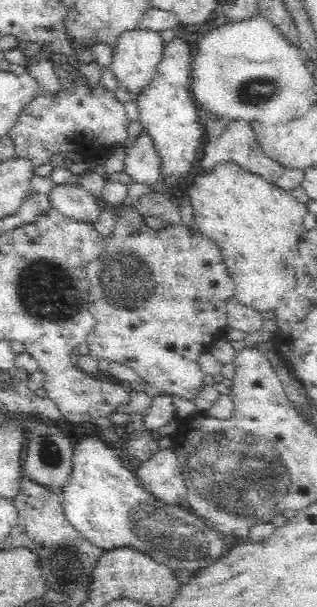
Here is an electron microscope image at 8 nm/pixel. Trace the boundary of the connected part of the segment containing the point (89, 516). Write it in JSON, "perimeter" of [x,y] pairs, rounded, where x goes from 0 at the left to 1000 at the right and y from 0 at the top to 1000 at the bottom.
{"perimeter":[[[315,717],[265,718],[240,727],[227,745],[227,781],[186,814],[215,862],[271,890],[328,908],[397,901],[432,904],[546,941],[568,936],[650,936],[716,908],[703,900],[700,880],[656,870],[637,853],[606,843],[590,824],[565,832],[530,830],[454,806],[438,797],[420,769],[385,763],[363,741],[341,736]]]}

